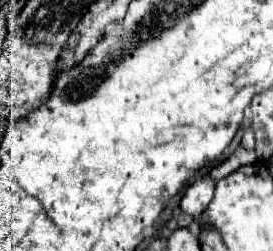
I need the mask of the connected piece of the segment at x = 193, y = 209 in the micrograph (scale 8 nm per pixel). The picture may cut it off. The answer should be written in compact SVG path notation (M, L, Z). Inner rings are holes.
M203 177L203 179L197 179L195 183L191 183L181 199L181 209L193 217L199 217L209 201L213 199L213 191L215 191L215 181L211 177Z

